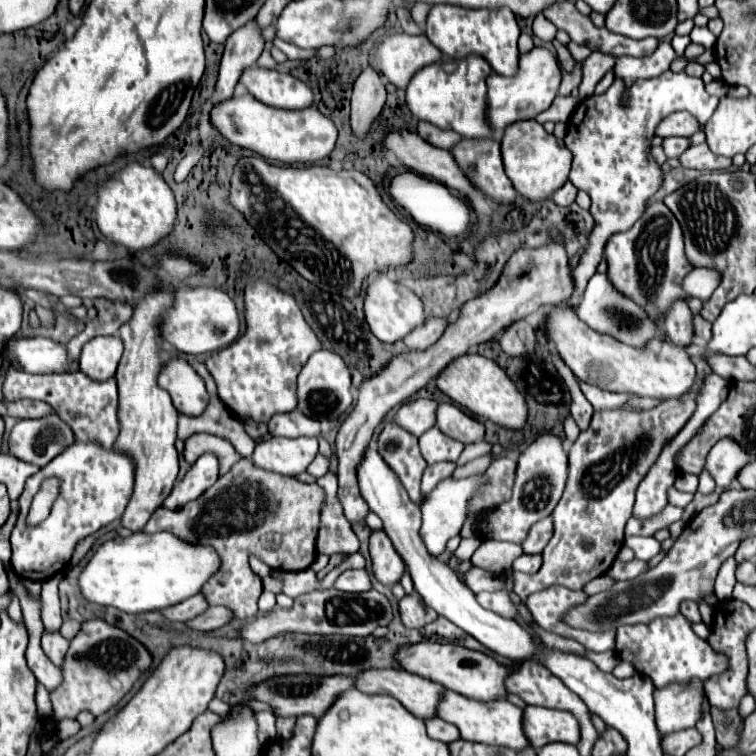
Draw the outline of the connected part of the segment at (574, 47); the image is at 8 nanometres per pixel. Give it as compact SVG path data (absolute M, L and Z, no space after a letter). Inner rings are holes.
M573 41L567 44L567 48L569 48L569 52L571 52L571 56L575 58L576 61L584 61L589 54L591 54L591 50L587 48L585 45L577 44Z

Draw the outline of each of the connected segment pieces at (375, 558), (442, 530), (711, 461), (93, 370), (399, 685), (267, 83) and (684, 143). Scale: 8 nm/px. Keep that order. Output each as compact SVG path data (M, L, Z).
M383 530L371 534L369 552L371 552L375 578L385 586L397 584L401 580L401 576L405 574L405 564L403 564L401 556L395 552L389 536Z
M483 474L465 478L465 480L447 478L447 480L443 480L443 484L437 484L437 488L431 492L431 496L427 496L427 500L421 502L421 512L423 512L421 538L423 538L423 544L427 546L427 550L433 556L443 554L447 540L459 534L459 530L461 530L461 526L463 526L463 522L467 518L467 500L475 494L479 484L483 484L483 482L485 482Z
M719 440L719 444L715 444L715 448L711 448L707 454L703 468L711 474L717 488L727 490L747 462L749 456L743 452L743 448L739 448L739 444L731 444L731 440Z
M95 336L83 346L79 370L93 380L107 380L115 376L121 354L123 342L119 336Z
M401 668L363 672L357 676L355 688L365 694L389 694L397 698L413 716L423 720L437 716L437 706L445 692L441 684Z
M247 68L241 76L241 84L267 106L283 108L283 110L301 110L313 106L313 92L299 78L267 70L267 68Z
M665 138L661 146L667 158L679 158L679 154L689 148L689 140L687 138Z

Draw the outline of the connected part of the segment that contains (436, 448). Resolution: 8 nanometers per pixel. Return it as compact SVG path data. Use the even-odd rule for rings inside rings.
M435 426L429 428L423 436L419 436L419 450L429 466L437 462L456 462L464 447L464 444L443 436Z

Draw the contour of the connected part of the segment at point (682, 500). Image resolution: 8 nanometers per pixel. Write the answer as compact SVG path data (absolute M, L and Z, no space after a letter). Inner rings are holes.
M671 488L671 492L668 492L669 503L674 506L685 508L691 500L693 500L693 494L687 494L687 492L679 492L675 488Z

